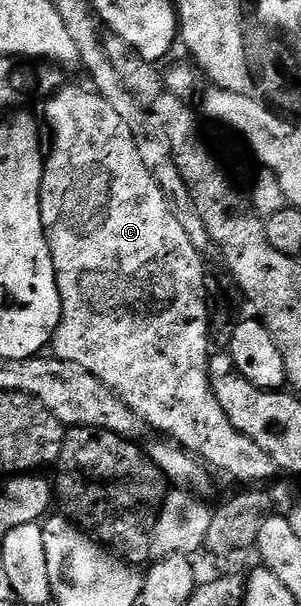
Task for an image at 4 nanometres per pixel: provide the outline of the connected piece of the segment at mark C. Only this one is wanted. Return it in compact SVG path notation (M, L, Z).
M64 85L62 90L52 94L46 99L43 114L47 117L47 126L55 137L55 143L45 158L43 168L43 188L39 191L39 203L41 204L41 220L43 229L47 231L47 243L53 256L55 265L54 273L57 276L59 295L61 296L61 320L55 329L53 339L56 348L56 358L81 364L89 373L96 374L119 398L127 404L130 410L139 415L148 427L160 430L160 435L174 440L183 450L198 456L208 467L216 470L228 470L239 482L247 482L248 487L255 488L260 484L267 484L276 477L277 467L273 459L249 436L237 432L233 424L225 416L221 404L217 402L217 396L211 390L211 377L207 371L209 351L213 343L209 337L209 302L207 298L207 282L203 279L203 262L199 250L193 248L193 240L181 228L181 220L177 220L175 209L167 197L166 192L157 184L155 177L145 168L145 160L141 160L141 152L137 152L137 144L133 140L133 132L129 132L129 124L121 120L121 116L94 89L82 90L79 86Z

